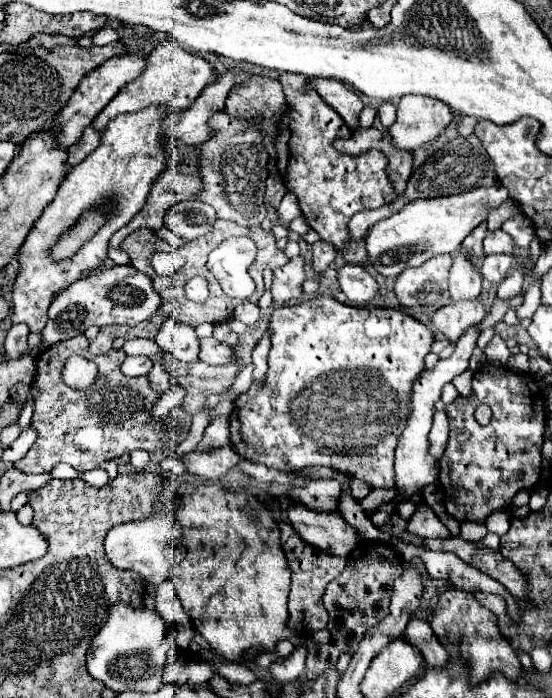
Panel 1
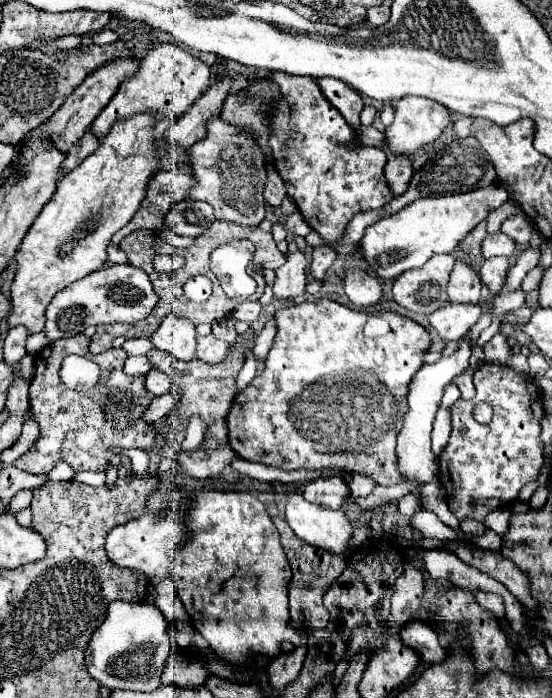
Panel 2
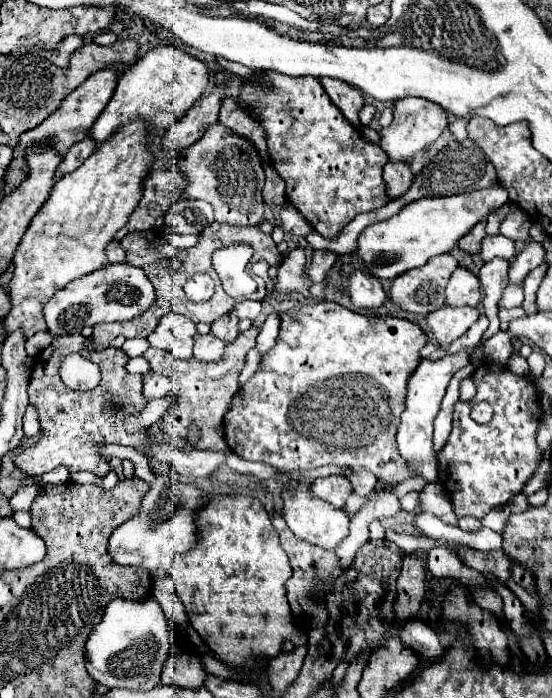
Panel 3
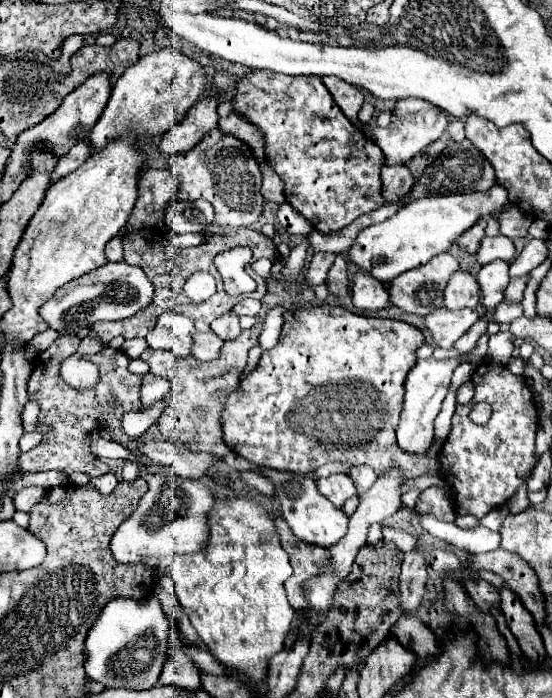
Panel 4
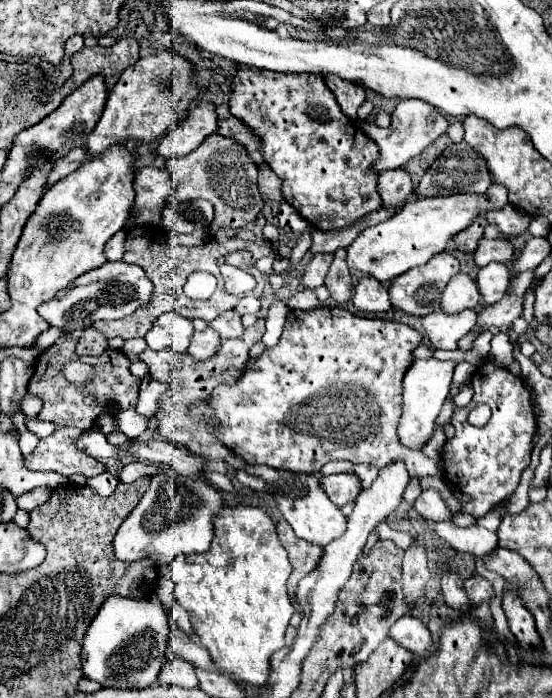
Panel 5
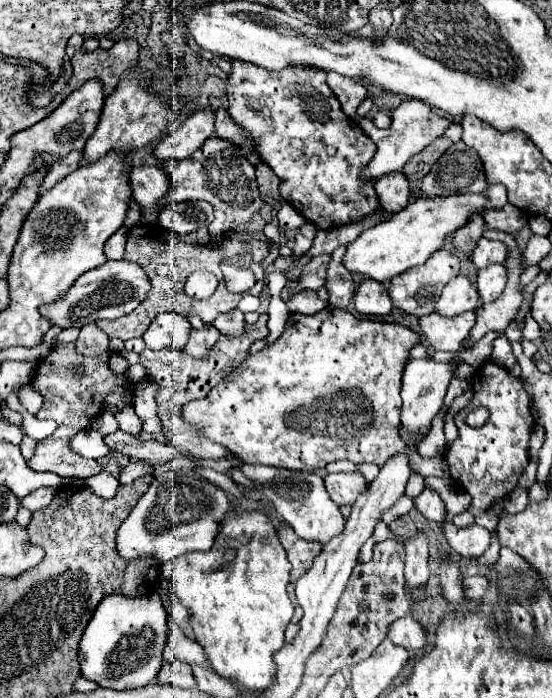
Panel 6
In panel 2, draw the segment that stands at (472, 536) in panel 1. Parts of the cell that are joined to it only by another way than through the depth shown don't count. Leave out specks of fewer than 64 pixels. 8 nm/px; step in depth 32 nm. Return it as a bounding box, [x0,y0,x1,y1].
[460,518,484,534]

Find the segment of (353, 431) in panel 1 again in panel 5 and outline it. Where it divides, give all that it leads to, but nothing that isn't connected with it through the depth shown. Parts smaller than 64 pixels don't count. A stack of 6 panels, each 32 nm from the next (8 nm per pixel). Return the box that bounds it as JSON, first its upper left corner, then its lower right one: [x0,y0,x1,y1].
[190,306,444,476]

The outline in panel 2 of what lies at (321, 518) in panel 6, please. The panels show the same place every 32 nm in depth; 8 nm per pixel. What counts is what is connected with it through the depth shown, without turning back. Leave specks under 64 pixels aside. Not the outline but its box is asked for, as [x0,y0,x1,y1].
[286,492,352,554]

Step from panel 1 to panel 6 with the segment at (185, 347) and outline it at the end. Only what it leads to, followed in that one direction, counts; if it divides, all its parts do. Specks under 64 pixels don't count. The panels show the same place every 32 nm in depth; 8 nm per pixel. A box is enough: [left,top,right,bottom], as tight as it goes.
[142,312,190,350]

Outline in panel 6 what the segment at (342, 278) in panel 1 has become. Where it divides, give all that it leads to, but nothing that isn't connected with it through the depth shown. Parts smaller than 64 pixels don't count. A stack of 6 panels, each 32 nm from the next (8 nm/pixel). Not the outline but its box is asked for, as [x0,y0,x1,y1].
[354,280,392,316]

